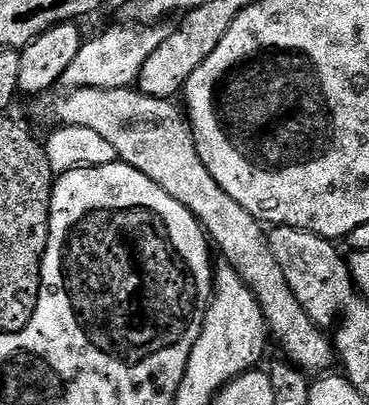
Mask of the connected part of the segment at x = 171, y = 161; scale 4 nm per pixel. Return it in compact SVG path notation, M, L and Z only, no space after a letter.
M81 88L63 92L56 102L43 101L47 100L36 101L39 102L35 106L37 117L43 118L47 113L51 113L55 114L56 123L64 126L80 126L89 128L89 132L97 132L97 136L102 136L108 144L113 144L118 161L129 164L145 176L149 176L149 180L153 180L157 188L165 188L165 192L169 192L173 200L185 204L185 208L193 212L193 216L201 223L208 239L213 243L214 249L218 253L219 250L223 253L222 261L235 269L237 276L241 276L241 280L249 288L249 292L253 292L257 304L261 304L261 312L267 321L270 337L274 345L276 342L283 349L282 357L286 361L311 376L322 375L330 371L327 369L331 365L336 365L337 355L332 339L322 330L324 327L312 320L305 312L305 308L301 308L301 304L297 302L297 296L293 296L289 288L289 280L285 280L285 272L281 272L281 264L277 264L273 256L273 248L269 248L268 231L264 223L258 222L253 215L245 212L245 208L241 208L241 204L237 204L237 200L233 200L233 196L229 196L229 192L225 192L225 188L221 188L221 184L217 184L217 180L209 176L209 168L205 168L195 147L195 135L191 132L191 123L185 117L184 111L174 106L176 103L172 99L145 96L135 88L122 90Z

